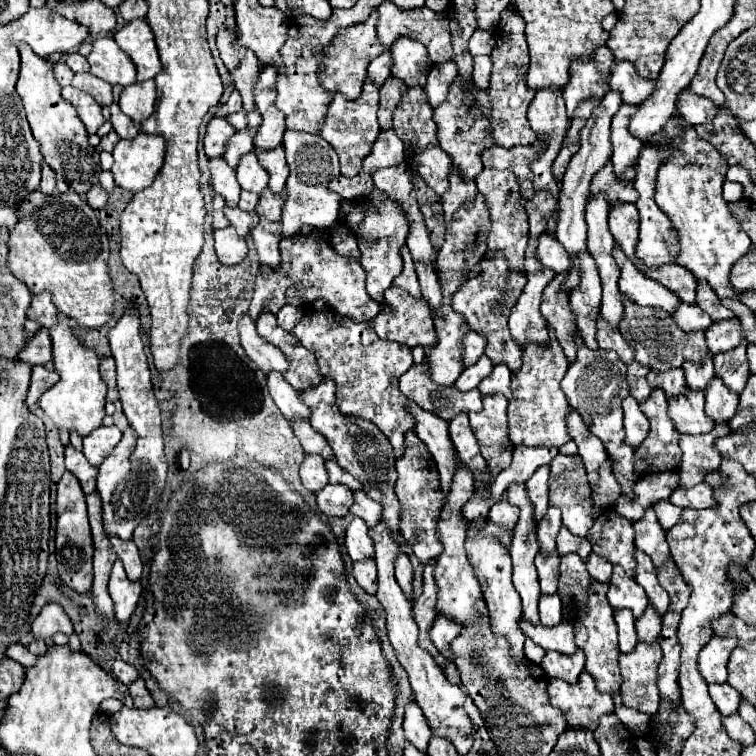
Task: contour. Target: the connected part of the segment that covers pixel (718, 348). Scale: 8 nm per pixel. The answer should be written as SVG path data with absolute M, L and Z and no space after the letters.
M739 319L713 323L713 327L709 327L705 331L705 339L707 339L707 347L709 347L709 351L713 355L727 353L727 351L739 347L741 343L747 343L747 339L745 339L745 335L741 331Z

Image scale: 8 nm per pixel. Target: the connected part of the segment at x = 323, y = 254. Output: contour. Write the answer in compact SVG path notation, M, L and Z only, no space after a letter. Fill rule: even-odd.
M305 227L295 237L281 241L281 257L285 263L277 271L263 267L257 273L255 293L249 305L249 313L253 321L263 311L281 309L285 305L283 293L287 291L287 287L299 287L301 297L305 297L305 301L323 299L331 309L355 321L371 321L381 311L379 303L375 303L365 291L365 269L361 267L359 259L351 259L351 257L335 253L327 243L313 239L309 231L305 231Z

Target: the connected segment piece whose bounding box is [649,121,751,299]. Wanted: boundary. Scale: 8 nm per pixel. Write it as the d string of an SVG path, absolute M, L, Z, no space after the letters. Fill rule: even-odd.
M667 121L663 131L659 135L653 135L653 139L649 139L649 143L673 143L675 145L671 157L659 167L657 183L655 183L655 203L671 219L671 223L675 225L675 231L677 231L677 237L679 237L679 255L675 257L677 263L681 267L687 267L699 281L707 281L711 285L711 289L717 293L719 299L737 299L737 297L741 297L743 293L735 291L731 287L729 275L731 275L731 267L749 251L751 239L739 227L739 219L729 211L727 201L721 197L723 179L725 179L725 173L729 169L725 159L719 155L719 151L711 143L699 139L691 125L687 125L687 131L681 133L679 127L675 127L673 121Z

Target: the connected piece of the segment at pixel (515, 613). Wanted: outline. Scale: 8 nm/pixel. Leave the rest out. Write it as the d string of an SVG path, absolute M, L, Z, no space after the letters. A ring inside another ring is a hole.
M467 539L465 543L467 555L469 555L469 563L475 571L475 577L479 579L487 609L489 609L489 623L491 623L491 631L497 637L505 637L509 643L509 651L511 651L511 659L515 663L523 661L523 643L525 643L525 635L523 631L519 631L519 611L521 611L521 603L519 603L519 595L511 583L511 557L505 551L503 545L499 545L493 539Z

